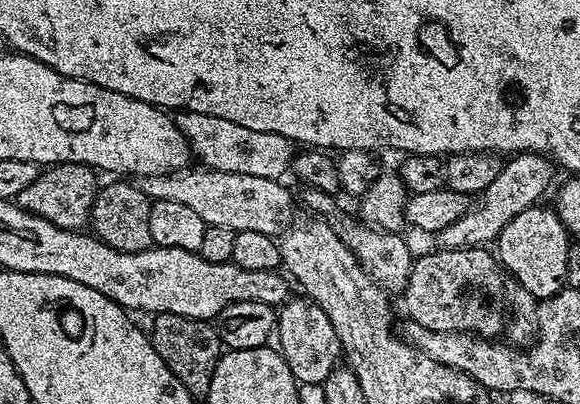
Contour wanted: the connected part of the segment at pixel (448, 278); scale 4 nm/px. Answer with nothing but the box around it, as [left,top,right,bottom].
[403,246,507,338]

